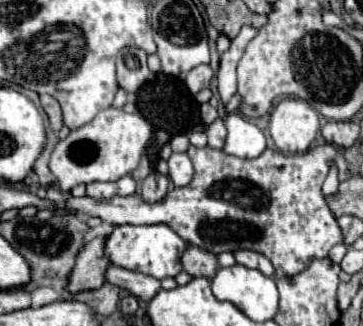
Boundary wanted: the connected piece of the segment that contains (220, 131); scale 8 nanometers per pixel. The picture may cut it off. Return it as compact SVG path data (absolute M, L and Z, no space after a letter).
M216 118L210 126L206 126L206 134L208 134L208 146L222 148L224 140L226 140L226 124L224 124L224 120Z

